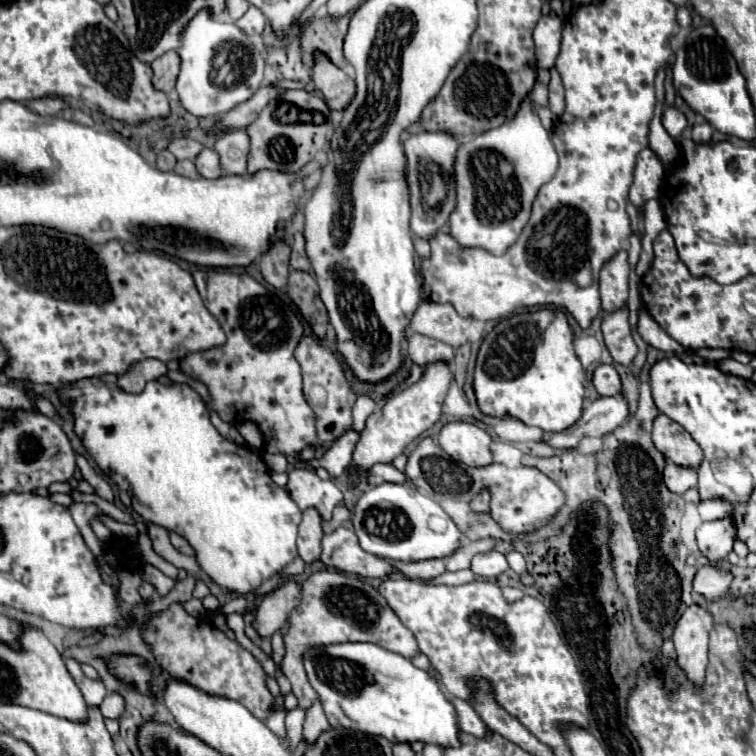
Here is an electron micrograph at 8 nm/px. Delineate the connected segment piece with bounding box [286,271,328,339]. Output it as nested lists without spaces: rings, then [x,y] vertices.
[[[290,271],[286,291],[288,291],[290,301],[296,305],[298,313],[312,327],[314,335],[318,339],[324,339],[326,327],[328,327],[328,315],[326,315],[324,303],[318,297],[316,279],[308,273],[302,273],[302,271]]]

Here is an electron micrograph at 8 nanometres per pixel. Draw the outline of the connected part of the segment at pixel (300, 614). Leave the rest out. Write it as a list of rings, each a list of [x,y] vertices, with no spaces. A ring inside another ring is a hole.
[[[318,571],[312,573],[302,583],[302,601],[288,615],[288,633],[284,635],[284,657],[280,661],[280,669],[284,677],[290,681],[294,695],[302,709],[308,709],[316,699],[316,691],[308,683],[308,675],[304,671],[304,653],[312,647],[326,647],[346,641],[368,641],[376,643],[388,651],[400,653],[404,657],[412,657],[418,653],[416,639],[410,629],[402,625],[396,613],[388,607],[386,599],[378,589],[364,583],[356,575],[344,575],[336,571]]]

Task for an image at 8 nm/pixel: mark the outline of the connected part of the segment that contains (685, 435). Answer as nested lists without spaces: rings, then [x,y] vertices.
[[[660,413],[654,421],[652,439],[656,449],[680,467],[698,469],[704,459],[700,445],[690,437],[690,433],[664,413]]]

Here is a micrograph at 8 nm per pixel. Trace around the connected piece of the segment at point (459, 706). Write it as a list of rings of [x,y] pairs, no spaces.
[[[450,697],[450,701],[456,707],[458,721],[460,721],[460,727],[464,733],[470,733],[470,735],[480,737],[480,739],[484,739],[490,733],[490,727],[478,717],[478,713],[472,709],[470,703],[464,703],[462,699],[456,699],[456,697]]]

